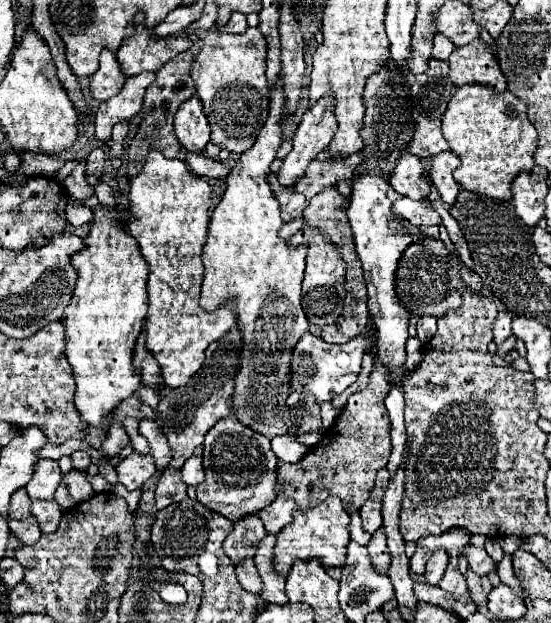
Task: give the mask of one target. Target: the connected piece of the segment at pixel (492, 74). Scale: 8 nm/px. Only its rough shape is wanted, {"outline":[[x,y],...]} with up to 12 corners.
{"outline":[[475,38],[449,56],[455,86],[507,90],[491,46]]}

